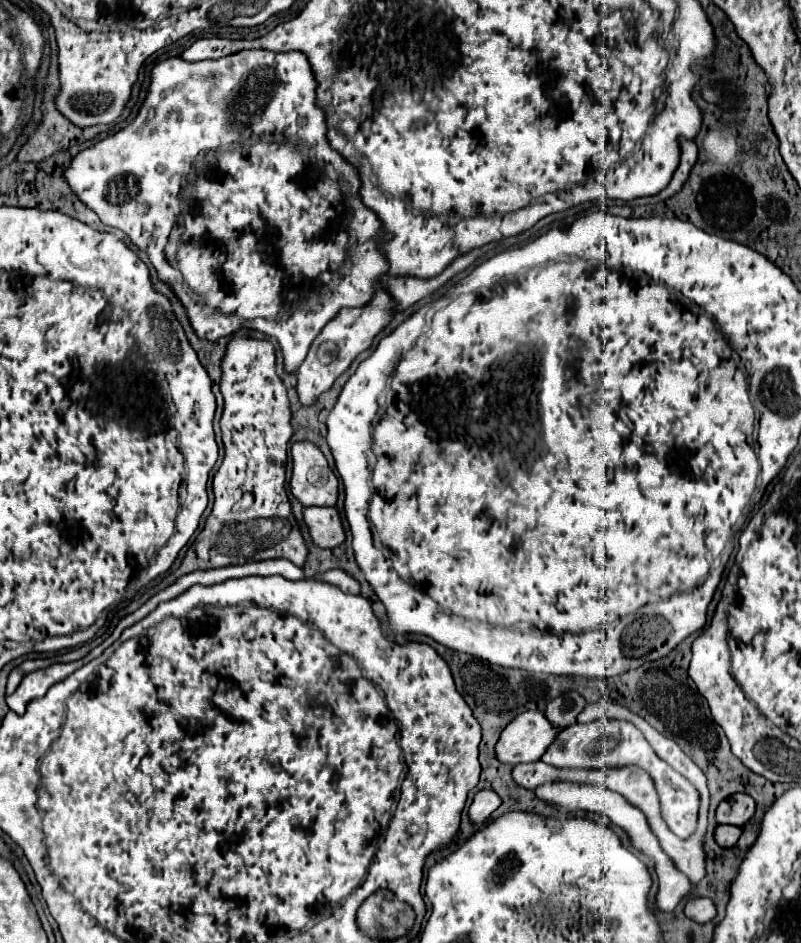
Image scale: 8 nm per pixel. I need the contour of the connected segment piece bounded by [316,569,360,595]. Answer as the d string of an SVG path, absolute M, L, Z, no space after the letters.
M332 569L332 571L328 571L328 573L318 575L316 579L318 579L318 581L328 581L328 583L340 587L340 589L346 591L346 593L354 593L354 595L360 593L360 583L358 583L354 577L350 577L346 571L342 571L342 569Z

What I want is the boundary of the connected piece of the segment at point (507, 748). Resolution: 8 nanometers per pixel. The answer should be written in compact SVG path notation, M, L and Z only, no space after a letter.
M524 711L514 717L502 731L496 745L496 757L510 765L538 761L548 745L556 741L560 731L562 729L548 723L544 711Z

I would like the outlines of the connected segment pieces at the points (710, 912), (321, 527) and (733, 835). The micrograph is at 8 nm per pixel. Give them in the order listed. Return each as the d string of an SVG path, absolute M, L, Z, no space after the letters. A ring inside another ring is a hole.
M690 899L688 903L686 903L686 909L684 909L684 913L692 919L692 921L696 921L696 923L708 923L708 921L712 921L714 917L716 917L716 905L710 901L710 899Z
M306 507L304 521L318 547L332 549L346 539L344 525L336 507Z
M718 825L716 829L716 843L722 847L734 847L736 839L740 839L742 827L736 825Z

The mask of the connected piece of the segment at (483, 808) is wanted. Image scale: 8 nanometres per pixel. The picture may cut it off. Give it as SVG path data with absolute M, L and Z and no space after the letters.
M484 789L484 791L478 791L472 805L470 805L470 819L474 823L484 823L492 811L496 811L500 805L500 797L496 791L490 791L490 789Z

